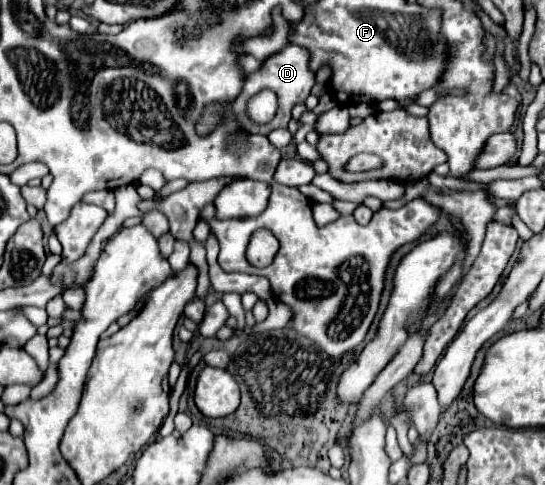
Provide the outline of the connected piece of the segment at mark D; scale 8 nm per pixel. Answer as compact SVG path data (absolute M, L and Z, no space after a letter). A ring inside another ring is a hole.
M288 45L288 47L282 49L280 53L272 55L270 59L266 59L260 71L248 75L246 85L244 85L240 97L238 97L238 99L232 103L232 107L230 107L230 109L238 115L238 121L242 123L242 127L244 127L248 133L268 135L270 131L288 125L288 121L290 121L290 117L292 117L292 115L290 115L292 107L294 107L296 103L300 103L300 101L306 101L306 97L310 95L310 89L312 89L314 83L316 83L316 73L308 67L308 63L310 63L310 51L308 51L308 49L298 47L298 45ZM262 89L270 89L270 91L274 91L276 97L278 97L278 111L276 111L272 123L268 123L268 125L256 125L256 123L252 123L252 119L248 119L248 115L246 115L246 103L248 103L248 99L254 97L254 95L256 95L258 91L262 91Z

